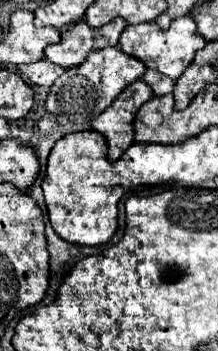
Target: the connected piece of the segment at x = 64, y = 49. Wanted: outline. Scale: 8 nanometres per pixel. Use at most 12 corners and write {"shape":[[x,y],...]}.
{"shape":[[84,20],[62,32],[44,54],[64,68],[80,66],[92,50],[116,46],[128,24],[102,28]]}

